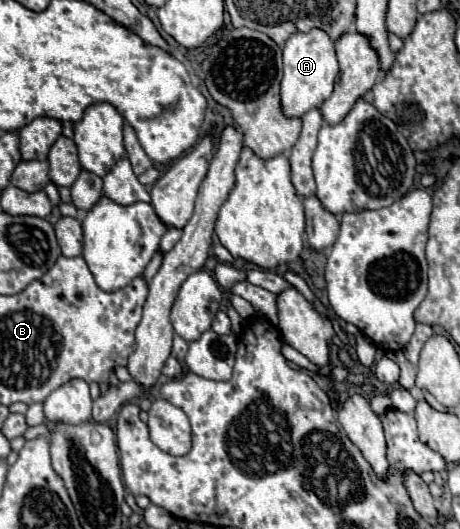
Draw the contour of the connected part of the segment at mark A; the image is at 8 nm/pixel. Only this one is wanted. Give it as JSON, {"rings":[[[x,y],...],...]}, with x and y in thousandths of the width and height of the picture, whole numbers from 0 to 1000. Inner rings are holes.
{"rings":[[[678,53],[674,60],[639,60],[617,83],[617,147],[609,159],[617,216],[661,219],[670,208],[696,204],[700,193],[722,178],[730,144],[735,110],[726,76],[700,53]]]}

